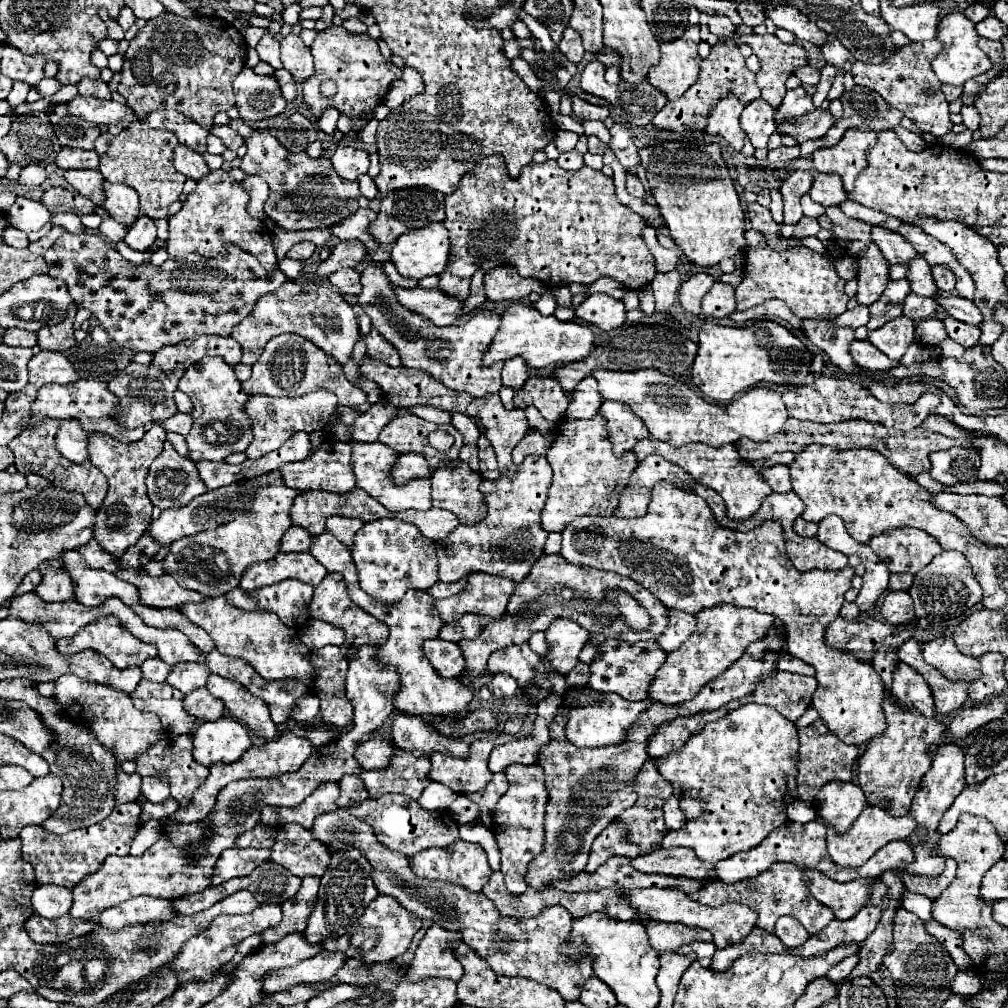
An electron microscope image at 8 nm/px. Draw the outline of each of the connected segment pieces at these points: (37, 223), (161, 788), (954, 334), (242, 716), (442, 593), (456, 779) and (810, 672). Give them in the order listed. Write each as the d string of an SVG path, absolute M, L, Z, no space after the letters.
M17 198L15 204L5 212L5 216L13 228L29 234L39 230L43 224L47 224L51 212L47 212L47 208L43 208L43 204L35 200Z
M145 776L143 784L141 784L141 794L151 802L161 802L161 800L169 798L169 788L165 782L161 782L153 776Z
M947 316L943 320L943 324L945 324L945 330L947 330L949 338L955 340L955 342L959 342L961 346L969 348L969 346L975 346L979 342L979 336L981 336L981 330L979 328L969 326L965 322L959 322L959 320L951 318L951 316Z
M211 674L205 686L215 698L223 700L231 716L239 722L245 722L255 736L267 740L279 737L277 726L267 712L267 704L263 704L263 700L259 700L257 696L251 696L251 692L243 688L243 684L235 684L233 680L223 680L221 676Z
M465 576L463 580L459 580L456 583L444 583L438 580L431 588L427 590L431 596L435 599L445 599L449 596L459 593L467 584L467 578Z
M481 738L471 742L467 758L455 758L443 752L435 752L435 756L431 756L429 780L445 784L457 794L479 792L493 776L487 768L487 758L491 750L493 742L489 738Z
M785 654L781 660L779 660L779 670L785 670L785 672L793 672L793 674L803 674L803 676L815 676L815 668L811 668L807 662L799 662L799 658L791 656L791 654Z

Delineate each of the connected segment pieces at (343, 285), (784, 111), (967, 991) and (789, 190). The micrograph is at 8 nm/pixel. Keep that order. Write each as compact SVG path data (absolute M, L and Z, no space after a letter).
M341 268L337 272L333 272L327 278L341 294L353 294L357 296L361 292L361 284L359 284L359 272L355 268Z
M803 86L795 88L795 90L787 90L787 96L783 98L781 106L775 110L775 118L777 118L777 126L779 122L783 122L787 116L803 116L807 112L813 112L815 106L811 102L811 96L803 90Z
M959 970L957 972L957 976L955 976L955 980L953 980L953 984L951 984L951 990L955 992L955 994L961 994L961 996L973 996L973 994L977 994L977 992L981 992L981 988L983 988L983 984L981 984L981 976L979 976L979 972L971 972L971 970Z
M797 170L793 172L789 178L787 178L781 186L781 194L783 196L803 196L809 192L811 188L811 182L813 182L813 176L809 172L803 172L803 170Z

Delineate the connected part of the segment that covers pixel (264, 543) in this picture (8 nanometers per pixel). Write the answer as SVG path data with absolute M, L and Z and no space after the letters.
M279 472L257 476L249 482L253 486L255 502L247 514L237 516L233 522L223 524L215 530L199 532L195 536L187 536L175 540L171 544L171 552L165 558L167 572L189 590L197 590L203 596L221 596L239 586L243 572L257 562L265 562L277 556L279 540L283 532L291 526L291 504L299 494L295 488L287 488Z

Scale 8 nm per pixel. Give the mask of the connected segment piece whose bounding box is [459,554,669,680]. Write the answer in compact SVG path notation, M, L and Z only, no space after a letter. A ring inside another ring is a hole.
M543 554L531 566L527 580L523 580L523 584L517 584L517 588L511 594L511 600L507 604L507 612L501 618L493 618L475 640L459 642L459 648L465 658L463 676L469 680L479 678L487 668L487 658L491 652L495 652L499 648L507 648L511 644L517 644L517 646L525 644L533 632L547 630L555 618L577 620L589 632L591 638L603 634L605 638L621 638L621 640L633 644L637 640L657 640L659 634L667 628L667 612L669 612L667 606L659 604L659 600L655 600L655 596L651 596L651 592L647 592L647 588L643 588L641 584L635 584L635 580L631 580L631 578L623 578L615 572L603 572L603 570L595 570L595 568L579 568L579 566L567 564L567 560L563 560L561 554ZM611 586L627 590L633 598L637 598L647 608L649 616L653 618L653 626L643 632L633 632L631 628L623 626L623 620L615 614L615 610L603 610L603 606L599 606L599 602L603 602L605 588L611 588Z

